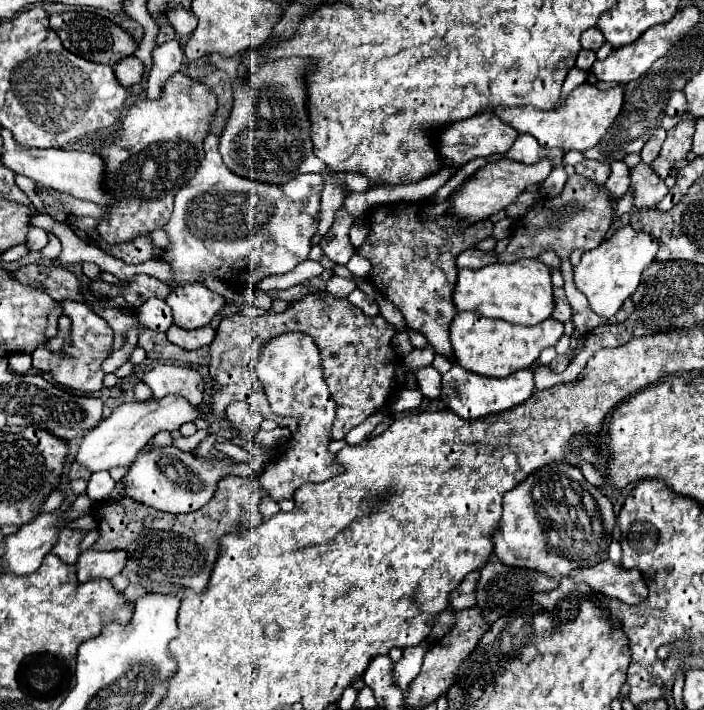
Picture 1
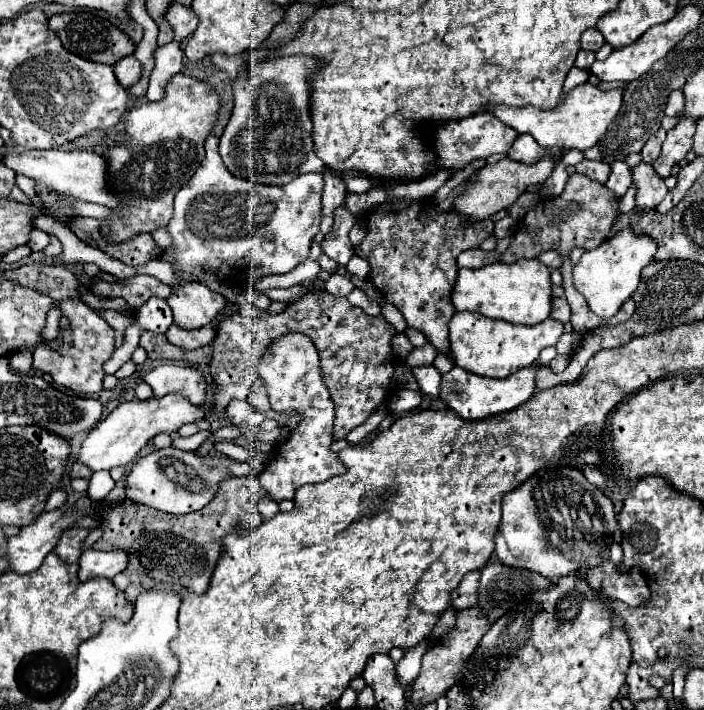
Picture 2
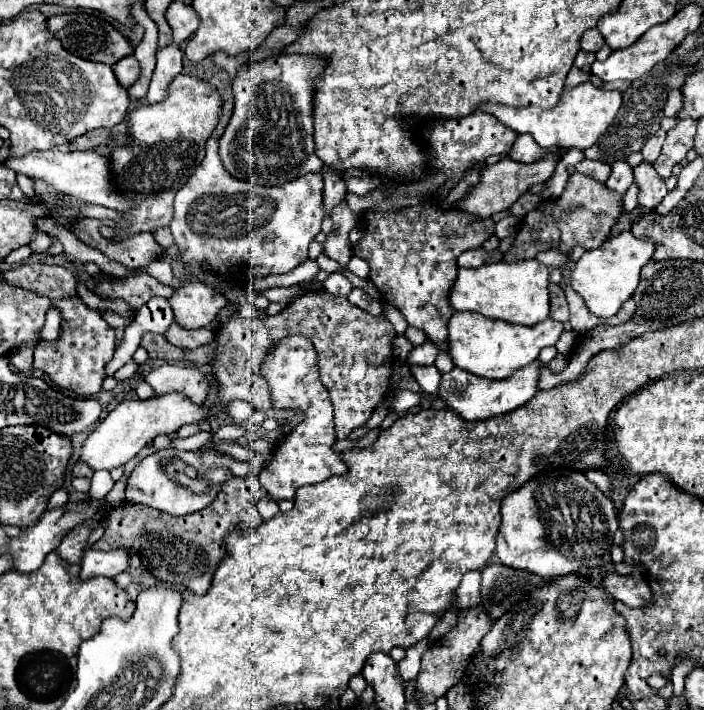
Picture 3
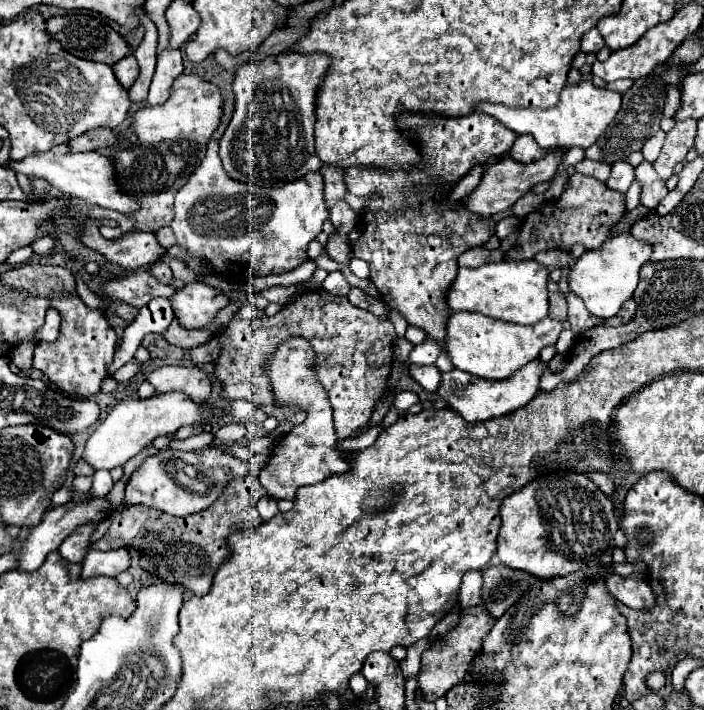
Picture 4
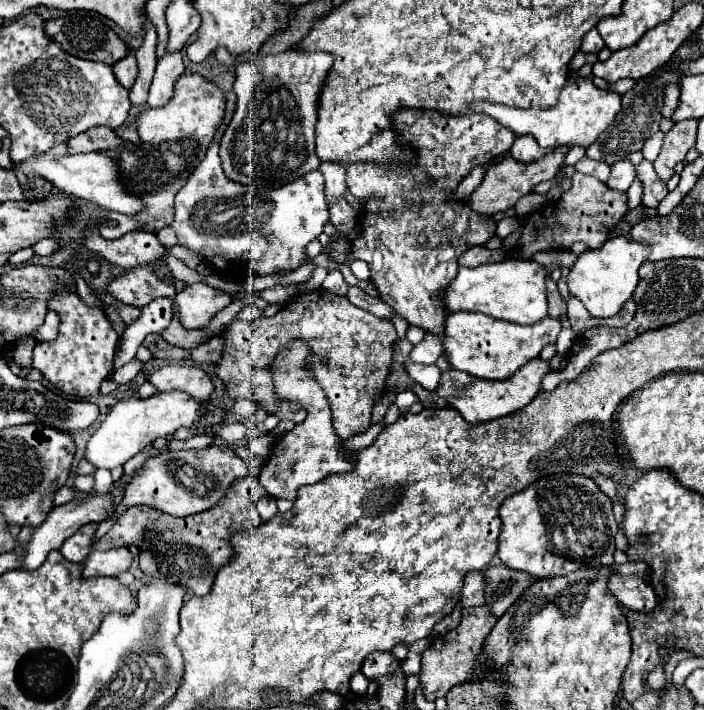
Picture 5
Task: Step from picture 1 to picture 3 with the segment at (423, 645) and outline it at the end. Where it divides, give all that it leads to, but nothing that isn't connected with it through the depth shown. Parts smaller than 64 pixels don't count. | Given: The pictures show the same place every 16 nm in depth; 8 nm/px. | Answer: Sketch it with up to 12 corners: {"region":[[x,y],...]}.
{"region":[[416,642],[398,662],[404,682],[418,676],[420,656],[430,642]]}

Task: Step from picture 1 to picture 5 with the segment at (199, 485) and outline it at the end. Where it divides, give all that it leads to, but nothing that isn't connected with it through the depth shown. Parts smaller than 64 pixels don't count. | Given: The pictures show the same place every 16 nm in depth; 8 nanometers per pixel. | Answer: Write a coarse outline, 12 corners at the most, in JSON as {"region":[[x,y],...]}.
{"region":[[228,446],[164,452],[120,502],[172,516],[214,508],[248,466]]}

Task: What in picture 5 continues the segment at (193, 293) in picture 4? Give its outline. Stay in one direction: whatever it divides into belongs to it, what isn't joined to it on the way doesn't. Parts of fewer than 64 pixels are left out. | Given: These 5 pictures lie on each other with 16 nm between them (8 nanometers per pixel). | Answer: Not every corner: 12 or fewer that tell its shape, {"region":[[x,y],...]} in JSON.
{"region":[[204,282],[174,298],[184,328],[204,328],[230,294]]}

